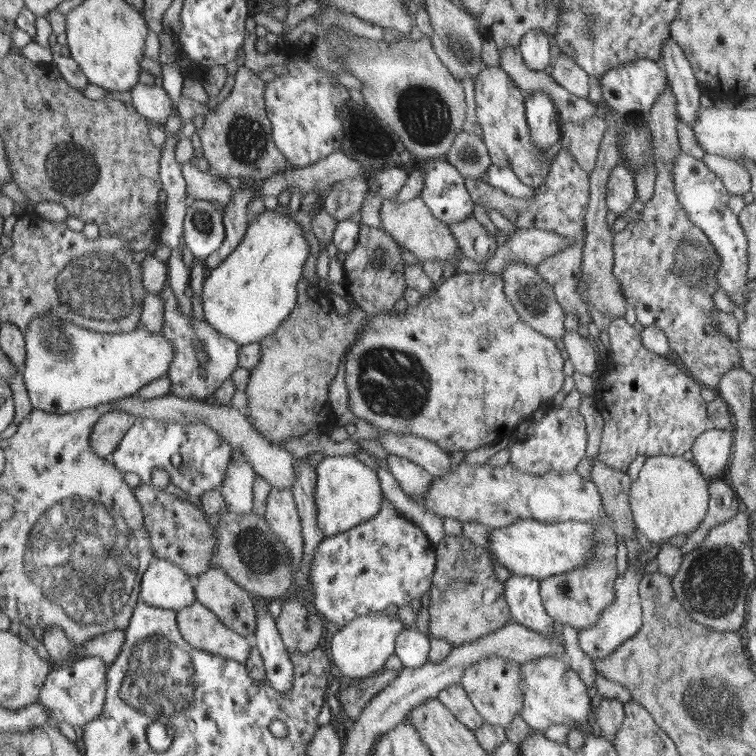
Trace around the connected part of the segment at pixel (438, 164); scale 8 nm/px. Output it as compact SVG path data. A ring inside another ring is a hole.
M444 159L416 161L407 170L418 167L425 172L422 192L426 206L446 225L464 222L473 217L473 202L464 188L458 169Z

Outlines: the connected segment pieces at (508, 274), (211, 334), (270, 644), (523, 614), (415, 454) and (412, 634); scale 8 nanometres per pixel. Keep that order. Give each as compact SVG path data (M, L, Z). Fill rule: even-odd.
M511 262L510 265L506 265L501 276L505 282L504 290L507 298L513 304L519 318L549 338L562 338L566 331L565 312L558 304L552 287L538 274L536 266L528 265L525 262Z
M167 286L162 289L162 298L165 300L165 324L161 331L165 334L164 338L174 346L174 361L171 362L169 372L166 377L171 380L170 394L182 397L183 399L196 398L205 402L206 398L212 395L215 390L239 367L238 353L240 344L232 342L230 338L222 336L214 330L206 321L200 321L193 316L183 314L179 309L179 304L174 297L174 293ZM196 342L204 344L204 352L208 354L207 362L198 362L196 358Z
M258 599L258 626L252 635L265 663L266 678L278 694L288 694L292 687L293 664L281 640L275 618L268 611L268 602Z
M510 575L505 581L506 602L510 605L512 621L553 637L558 624L545 609L544 600L540 600L538 579Z
M375 429L379 432L379 442L382 448L387 450L390 455L409 458L435 478L444 476L455 469L449 453L442 450L435 442L408 433L398 434L392 431Z
M415 627L398 634L396 653L404 667L420 668L429 660L431 639Z

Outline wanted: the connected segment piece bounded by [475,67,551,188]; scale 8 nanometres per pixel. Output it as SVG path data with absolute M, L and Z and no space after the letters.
M486 67L476 75L476 116L483 130L481 139L488 149L491 162L511 168L524 184L536 188L545 184L551 160L542 159L542 153L546 150L533 146L531 142L525 115L525 99L526 94L500 67Z

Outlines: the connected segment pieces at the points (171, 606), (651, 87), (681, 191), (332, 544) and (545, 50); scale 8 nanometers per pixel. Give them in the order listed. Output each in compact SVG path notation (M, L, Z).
M153 557L152 564L142 577L142 602L166 610L186 609L193 604L194 589L186 570L170 559Z
M648 59L623 62L616 68L602 73L597 80L604 98L604 111L615 110L619 116L650 112L655 100L668 86L666 72L661 70L655 61Z
M680 150L673 160L671 166L672 182L674 192L676 193L678 203L682 206L686 212L688 219L698 228L702 230L702 233L706 234L710 244L714 246L714 252L719 258L720 267L716 269L716 275L714 280L716 284L723 289L724 292L730 294L731 302L734 301L738 304L738 308L742 308L747 301L746 284L748 284L748 263L747 263L747 239L741 228L738 216L731 212L729 207L729 198L731 194L727 191L724 183L706 166L706 163L702 159L696 159L690 154Z
M390 500L381 502L381 512L369 521L363 522L354 529L347 530L336 536L322 539L314 551L314 558L310 567L311 602L313 608L337 626L338 629L354 621L355 618L370 612L384 612L390 604L398 608L410 605L412 600L420 598L430 588L434 566L434 546L425 532L410 519L403 517L401 512Z
M540 29L531 30L521 38L519 46L523 59L532 70L544 71L546 66L552 64L550 46L553 41L546 31Z

